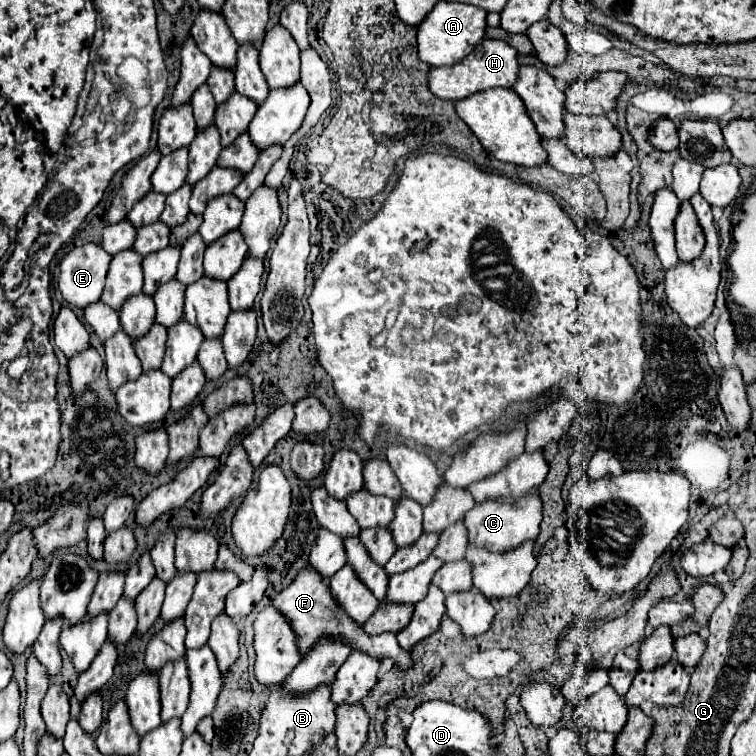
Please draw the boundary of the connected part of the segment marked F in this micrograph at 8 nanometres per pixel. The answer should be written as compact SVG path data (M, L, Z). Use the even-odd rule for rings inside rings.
M306 565L304 569L300 569L298 575L294 577L294 581L288 587L284 587L272 603L274 603L274 607L278 607L278 611L282 611L286 615L286 619L290 621L290 625L298 633L298 645L304 655L306 655L306 651L310 651L310 647L316 643L318 637L332 635L332 637L346 637L352 649L358 647L378 659L392 657L394 663L400 665L402 669L412 667L410 653L406 655L406 651L402 647L398 647L394 633L380 633L380 635L366 633L364 627L360 627L354 619L350 619L350 615L346 615L346 611L342 611L342 607L332 597L328 583L324 583L322 575L312 565Z

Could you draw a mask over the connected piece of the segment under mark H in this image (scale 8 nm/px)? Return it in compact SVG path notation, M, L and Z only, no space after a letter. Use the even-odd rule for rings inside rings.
M482 39L470 55L466 55L456 65L446 67L432 67L428 71L428 89L440 97L450 101L460 101L472 93L492 89L492 87L512 87L514 79L518 79L518 61L516 49L512 49L506 41L500 39Z

